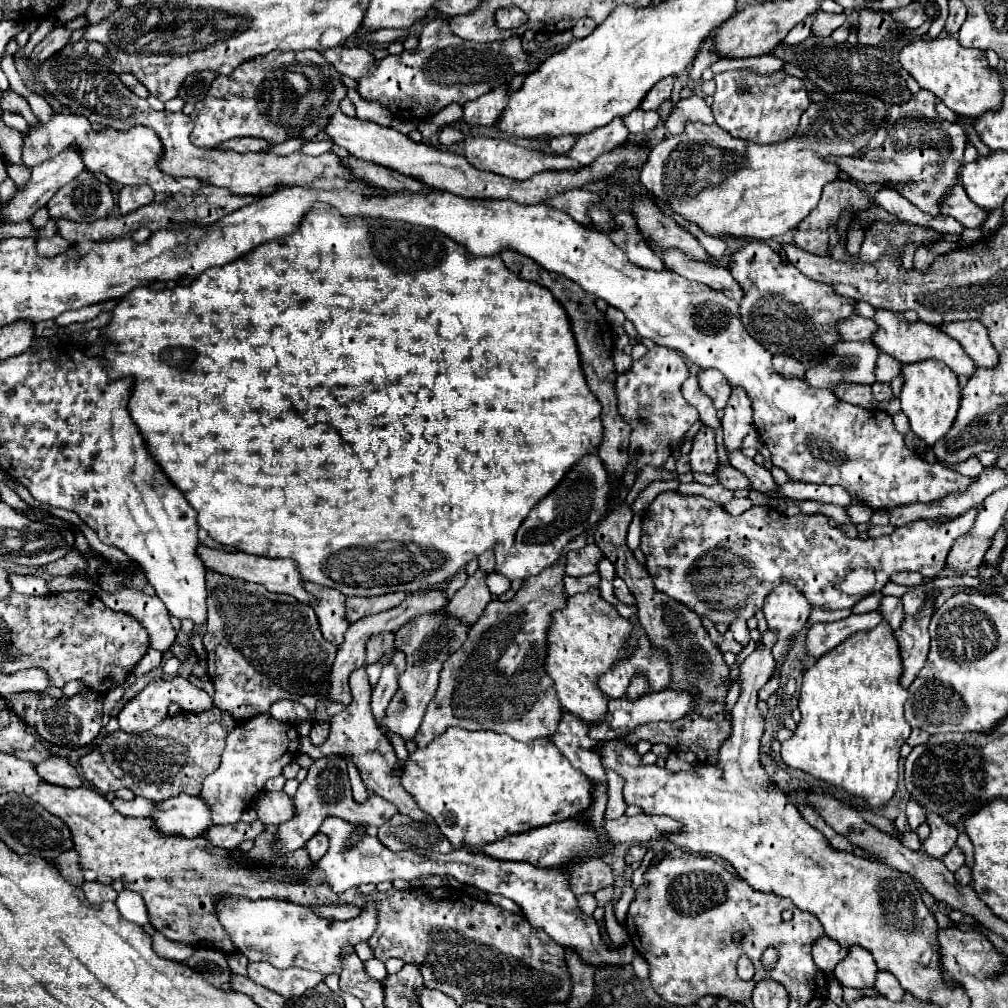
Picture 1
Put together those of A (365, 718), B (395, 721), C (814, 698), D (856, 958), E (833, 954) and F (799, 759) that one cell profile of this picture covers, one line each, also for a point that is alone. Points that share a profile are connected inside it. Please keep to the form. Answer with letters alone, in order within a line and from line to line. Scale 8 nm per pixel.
A
B
C F
D
E

